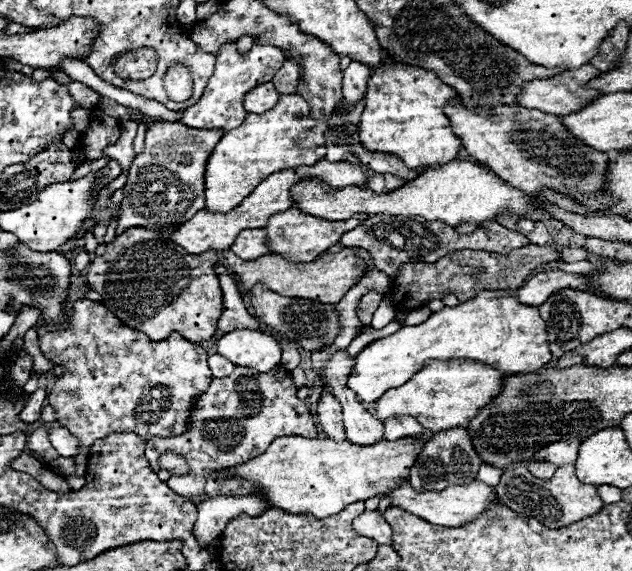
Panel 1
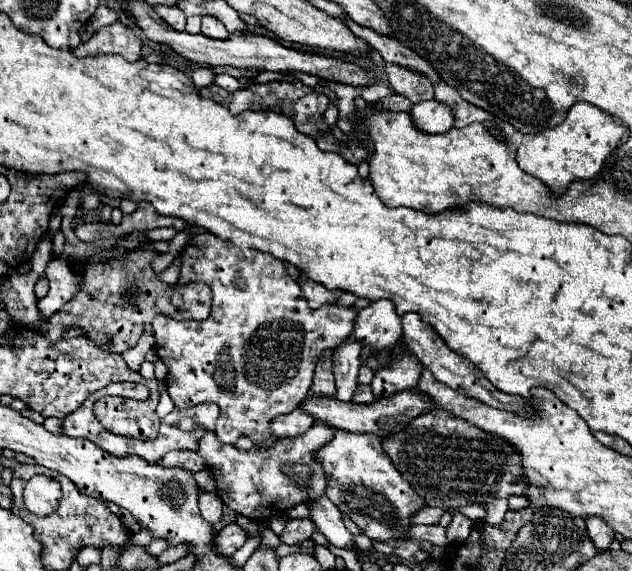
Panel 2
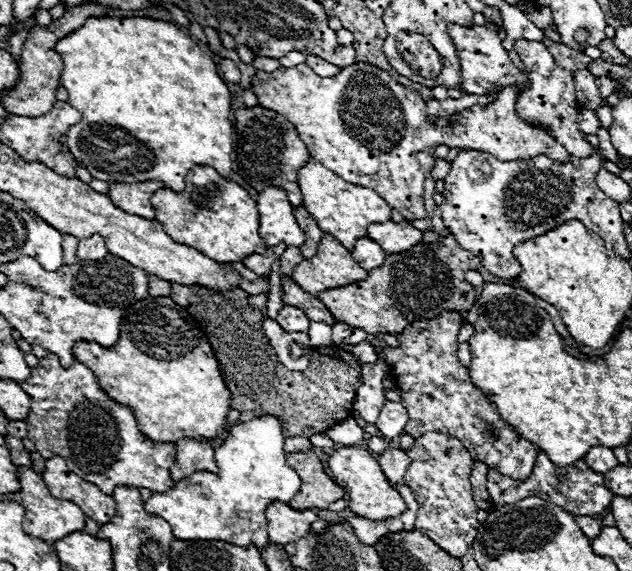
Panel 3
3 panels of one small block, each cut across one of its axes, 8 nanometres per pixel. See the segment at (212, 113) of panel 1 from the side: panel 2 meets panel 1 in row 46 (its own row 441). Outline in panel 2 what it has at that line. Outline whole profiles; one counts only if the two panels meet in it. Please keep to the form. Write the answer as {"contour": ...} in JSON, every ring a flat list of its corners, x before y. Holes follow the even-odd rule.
{"contour":[[194,230,186,248,180,252,180,278,176,284,186,284,186,282,204,282,212,288,214,292,214,300,212,300,212,312,206,320,202,322,176,322,172,318,166,318,166,316,158,316,156,320,152,320,152,328,154,328,154,338,156,338,156,344,154,344,154,352,158,354,158,358,168,366,168,376,166,376,166,386,168,386,168,394,174,402,176,408,190,408,190,406,196,406,200,402,214,402,218,404,220,408,220,418,218,418,218,424,216,424,216,436,224,442,224,444,236,444,236,440,240,436,248,436,256,448,270,448,278,436,272,434,270,430,270,422,280,416,280,414,288,414,292,410,296,410,308,396,308,390,312,386,312,374,314,374,314,366,318,362,318,356,326,350,326,348,334,348,336,344,340,344,340,340,346,340,346,336,352,332,352,326,354,326,354,318,356,318,356,312,352,308,338,308,334,304,324,304,322,308,318,310,310,310,304,296,302,296,302,290,300,286,290,278,290,274,286,272,286,266,276,260,274,256,270,254,264,254,264,252,256,252,256,250,240,250,236,248,232,242,226,242,226,240,220,240,208,232,198,232]]}

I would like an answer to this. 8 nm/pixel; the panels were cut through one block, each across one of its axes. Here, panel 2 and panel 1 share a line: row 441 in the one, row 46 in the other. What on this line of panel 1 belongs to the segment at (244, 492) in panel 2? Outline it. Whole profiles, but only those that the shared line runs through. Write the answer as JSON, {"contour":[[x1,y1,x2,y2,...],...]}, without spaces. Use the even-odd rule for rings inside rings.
{"contour":[[218,8,218,12,212,18,198,20,192,24,190,38,204,52,218,54,218,48,224,42,238,40,244,34,252,36,256,40,256,44,272,44,282,50,288,50,296,62,306,60,308,74,300,74,298,94,310,106,310,116,308,116,310,120,324,122,326,116,330,116,334,112,334,108,338,106,338,102,342,98,342,74,328,74,328,72,340,72,340,54,332,52,332,48,328,44,324,44,322,40,300,32,300,28,296,26,296,22,292,18,280,16,268,8]]}

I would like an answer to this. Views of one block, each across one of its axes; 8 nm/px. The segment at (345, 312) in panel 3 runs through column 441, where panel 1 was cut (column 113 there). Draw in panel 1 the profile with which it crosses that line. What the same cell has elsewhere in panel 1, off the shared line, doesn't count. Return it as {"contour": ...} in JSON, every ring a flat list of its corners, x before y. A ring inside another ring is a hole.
{"contour":[[128,228,116,236,104,256,88,266,88,284,126,326,144,332,152,340,164,340,170,332,180,332,190,342,210,340,222,314,222,290,214,266,218,256,194,256,184,248,146,228]]}

